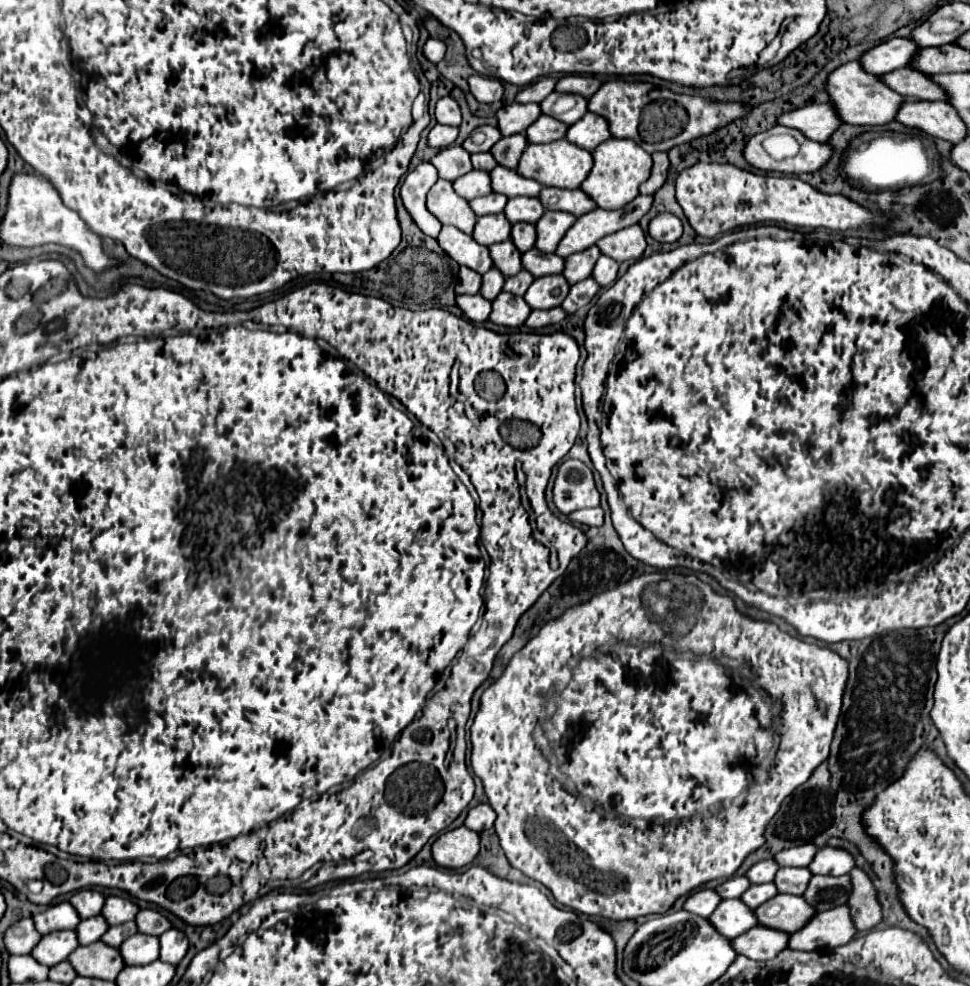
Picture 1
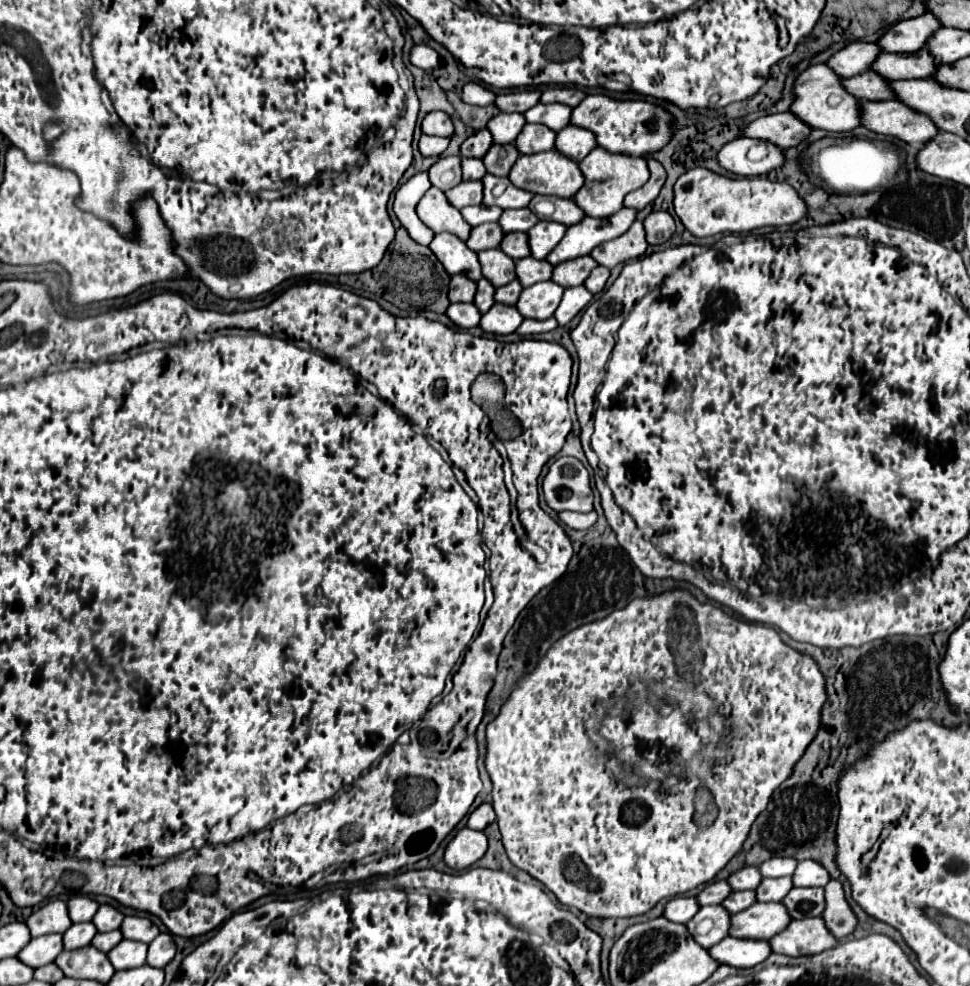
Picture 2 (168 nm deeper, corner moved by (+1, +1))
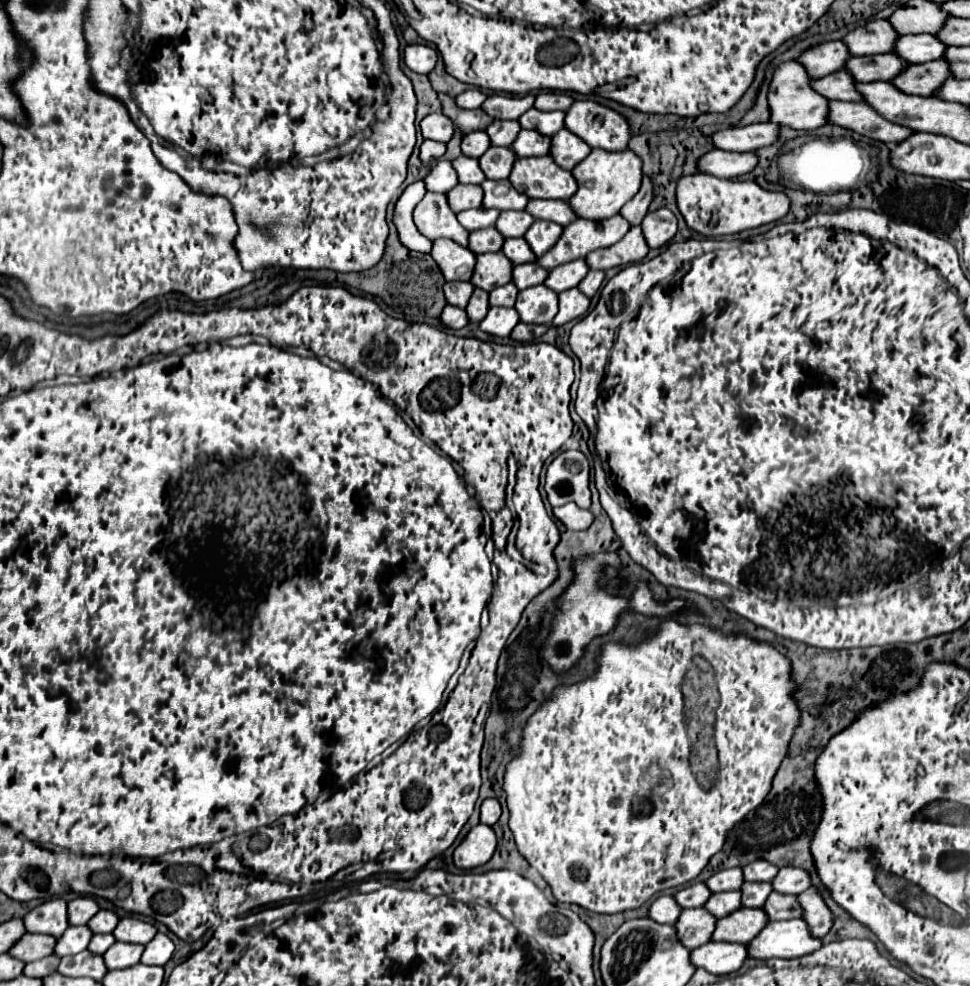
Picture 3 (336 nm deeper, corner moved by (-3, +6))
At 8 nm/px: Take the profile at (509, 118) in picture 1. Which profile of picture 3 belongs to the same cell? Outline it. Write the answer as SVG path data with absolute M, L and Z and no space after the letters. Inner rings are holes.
M495 119L487 127L487 135L491 137L491 145L501 145L501 147L509 147L517 139L519 131L521 131L521 125L517 121Z

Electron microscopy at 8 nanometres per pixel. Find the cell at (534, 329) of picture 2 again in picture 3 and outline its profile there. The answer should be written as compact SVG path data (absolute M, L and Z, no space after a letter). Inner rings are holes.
M517 323L517 327L511 331L511 337L521 343L529 343L539 339L549 327L547 325L529 325L529 323Z

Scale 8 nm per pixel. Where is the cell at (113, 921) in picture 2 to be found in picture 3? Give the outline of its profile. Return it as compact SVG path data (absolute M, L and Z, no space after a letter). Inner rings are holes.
M101 909L99 915L95 915L95 919L91 919L91 923L87 923L87 925L93 933L111 933L117 923L119 923L119 917L115 915L115 911Z

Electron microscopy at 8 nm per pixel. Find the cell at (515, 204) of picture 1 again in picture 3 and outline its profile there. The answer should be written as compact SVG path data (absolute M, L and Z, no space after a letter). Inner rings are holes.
M501 211L495 227L505 237L523 237L535 219L527 211Z

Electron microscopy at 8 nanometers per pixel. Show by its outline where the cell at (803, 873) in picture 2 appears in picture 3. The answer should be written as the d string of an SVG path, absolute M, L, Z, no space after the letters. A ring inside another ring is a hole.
M781 867L779 875L773 879L773 887L779 893L799 895L801 891L811 887L811 877L801 867Z

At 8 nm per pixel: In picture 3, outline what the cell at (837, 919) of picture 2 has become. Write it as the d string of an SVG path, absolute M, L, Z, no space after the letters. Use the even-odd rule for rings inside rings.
M809 887L799 895L799 903L803 903L803 909L805 909L803 917L811 927L811 935L823 939L835 921L833 911L827 907L823 899L823 893L817 887Z

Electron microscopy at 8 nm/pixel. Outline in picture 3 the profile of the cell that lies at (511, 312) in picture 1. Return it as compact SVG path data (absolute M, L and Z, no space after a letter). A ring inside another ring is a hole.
M489 307L487 317L479 323L481 331L497 335L497 337L507 337L511 335L513 327L519 323L519 315L515 309L509 307Z

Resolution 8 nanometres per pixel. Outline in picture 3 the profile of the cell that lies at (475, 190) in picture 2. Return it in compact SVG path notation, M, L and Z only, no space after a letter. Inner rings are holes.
M455 185L449 193L447 193L449 205L455 213L463 211L463 209L471 209L471 207L481 207L483 201L483 189L481 185Z

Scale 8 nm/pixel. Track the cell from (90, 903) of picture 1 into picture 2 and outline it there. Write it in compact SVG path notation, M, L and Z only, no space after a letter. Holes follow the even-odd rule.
M75 894L69 898L67 908L69 908L69 918L73 922L91 922L99 904L85 894Z

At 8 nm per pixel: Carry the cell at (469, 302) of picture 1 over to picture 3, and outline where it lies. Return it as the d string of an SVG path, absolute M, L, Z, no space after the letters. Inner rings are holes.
M445 305L443 313L441 313L441 321L449 327L449 329L461 329L469 323L467 319L467 311L455 305Z

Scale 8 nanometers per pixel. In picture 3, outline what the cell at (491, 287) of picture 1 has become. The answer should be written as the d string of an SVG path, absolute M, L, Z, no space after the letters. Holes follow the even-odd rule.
M475 289L471 301L465 309L467 309L469 321L473 321L473 323L483 321L483 317L487 315L487 309L489 309L489 293L483 289Z

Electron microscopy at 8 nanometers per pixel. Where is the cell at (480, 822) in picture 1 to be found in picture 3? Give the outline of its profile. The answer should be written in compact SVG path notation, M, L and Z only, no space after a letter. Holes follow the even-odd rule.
M485 799L481 803L481 823L493 825L493 823L497 823L499 815L501 815L501 805L497 799Z

